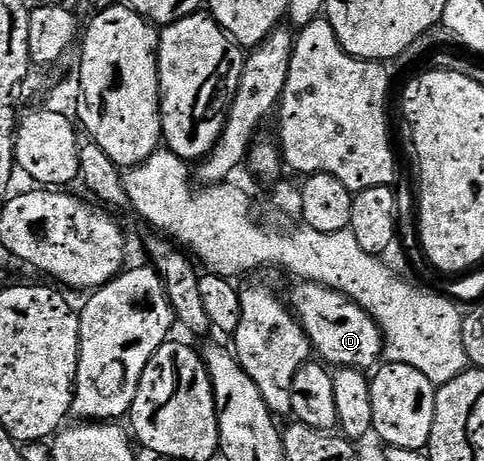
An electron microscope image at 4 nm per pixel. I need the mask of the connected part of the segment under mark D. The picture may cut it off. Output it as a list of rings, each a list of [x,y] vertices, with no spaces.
[[[300,282],[295,286],[299,287],[292,289],[289,306],[295,312],[295,318],[305,329],[314,354],[324,364],[335,369],[341,367],[368,369],[367,367],[374,368],[380,362],[383,355],[383,333],[371,315],[365,313],[355,302],[339,291],[316,283]]]

